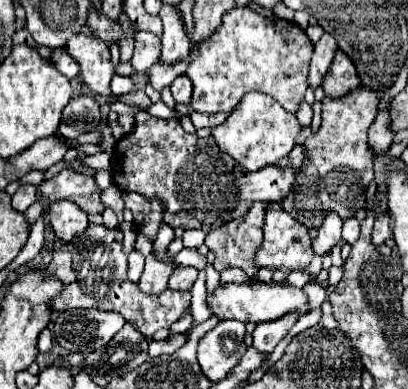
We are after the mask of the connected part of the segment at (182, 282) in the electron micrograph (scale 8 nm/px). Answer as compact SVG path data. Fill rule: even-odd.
M178 265L178 267L174 267L174 271L170 275L168 287L170 289L178 289L178 291L190 291L194 281L196 281L196 277L198 277L198 271L194 267Z

